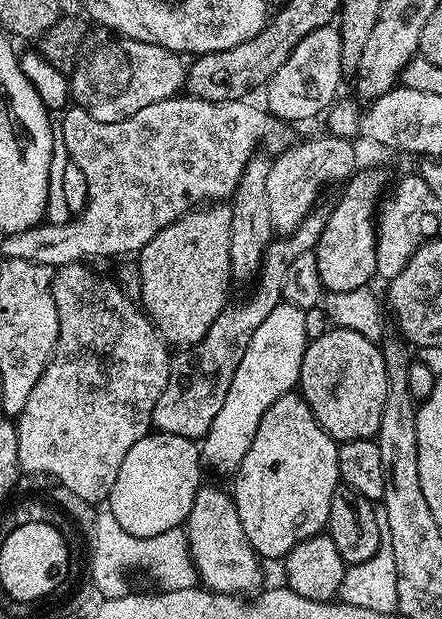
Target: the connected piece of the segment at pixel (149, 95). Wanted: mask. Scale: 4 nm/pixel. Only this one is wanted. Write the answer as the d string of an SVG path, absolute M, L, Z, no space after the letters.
M127 37L114 39L111 45L98 45L87 57L77 58L73 71L68 74L69 100L77 108L88 111L92 119L100 123L116 123L136 115L136 111L144 111L152 103L167 101L170 97L179 96L186 84L187 66L182 65L183 58L177 53L168 51L159 45L133 41Z

